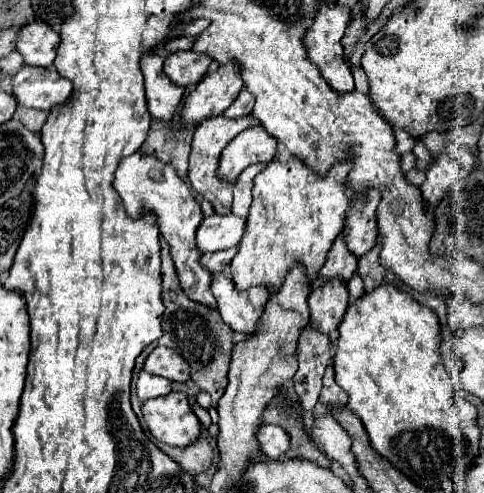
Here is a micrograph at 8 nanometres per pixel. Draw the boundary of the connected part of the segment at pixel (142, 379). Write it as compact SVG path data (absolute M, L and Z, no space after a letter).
M141 372L139 374L139 380L137 380L137 396L141 402L149 400L149 398L157 398L157 396L165 396L171 392L171 382L167 378L161 378L161 376L153 376L153 374L147 374L147 372Z

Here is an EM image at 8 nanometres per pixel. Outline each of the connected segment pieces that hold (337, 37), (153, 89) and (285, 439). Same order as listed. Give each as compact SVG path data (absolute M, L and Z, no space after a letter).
M323 4L323 6L319 6L317 16L313 20L313 26L309 28L309 32L305 36L305 46L307 46L309 60L317 64L317 68L325 76L327 84L339 94L347 94L347 92L351 92L355 88L351 68L345 64L345 54L343 54L343 44L341 44L341 38L343 38L345 30L347 30L349 22L351 22L351 12L349 12L347 6Z
M157 52L143 56L141 70L145 76L145 94L151 116L163 122L171 122L181 96L185 94L185 88L167 78L167 74L163 72L163 58Z
M263 424L257 430L257 442L259 442L259 450L267 456L267 458L283 458L285 452L289 450L289 436L281 426L273 426L273 424Z

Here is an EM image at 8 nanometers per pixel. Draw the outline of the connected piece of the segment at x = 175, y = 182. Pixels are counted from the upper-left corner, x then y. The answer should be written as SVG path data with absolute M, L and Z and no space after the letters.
M139 152L121 160L121 164L115 172L113 186L119 192L129 216L133 216L133 218L141 216L141 212L145 208L155 212L161 234L169 244L169 252L175 262L175 270L177 270L183 292L193 302L199 302L199 304L215 310L217 304L211 294L213 274L199 262L201 252L195 242L195 232L197 232L199 224L203 222L203 212L201 212L201 206L197 204L197 200L193 198L191 188L177 176L177 172L169 164L163 164L157 158L153 158L149 154L139 154Z

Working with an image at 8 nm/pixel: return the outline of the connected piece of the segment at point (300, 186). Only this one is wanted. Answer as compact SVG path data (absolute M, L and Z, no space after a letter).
M271 160L265 164L265 170L255 178L247 228L239 244L239 252L231 262L237 290L265 286L269 292L277 292L293 266L303 266L309 282L317 280L317 270L325 264L333 240L345 226L349 206L345 196L345 178L351 166L351 162L339 162L329 170L329 174L319 178L299 160Z

